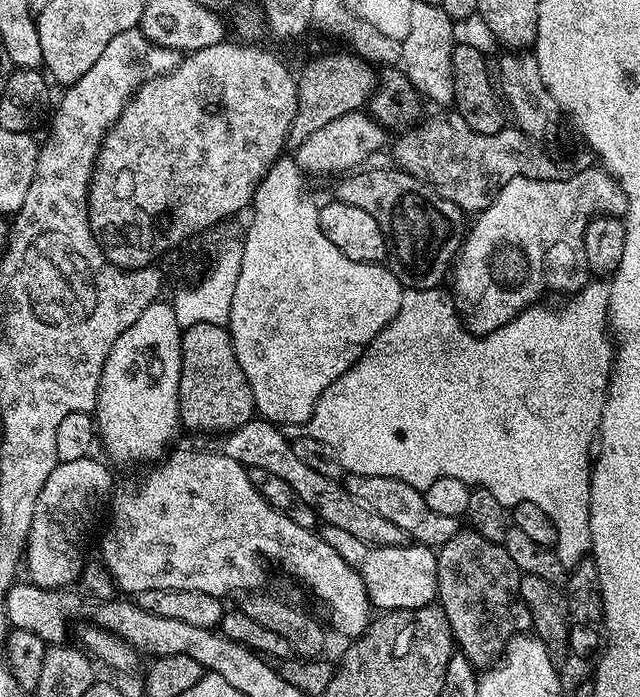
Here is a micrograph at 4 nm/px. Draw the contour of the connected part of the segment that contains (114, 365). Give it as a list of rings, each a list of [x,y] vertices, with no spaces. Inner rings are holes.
[[[157,302],[146,306],[146,310],[142,310],[142,314],[138,314],[138,319],[134,321],[134,326],[126,326],[126,330],[122,330],[122,334],[118,334],[118,342],[114,342],[114,346],[110,346],[110,354],[106,358],[106,366],[102,370],[102,378],[98,386],[98,398],[94,409],[94,423],[98,429],[98,440],[104,448],[116,460],[121,460],[124,464],[140,464],[143,460],[152,460],[156,462],[161,459],[169,451],[168,443],[176,436],[176,431],[181,431],[180,423],[180,403],[178,402],[178,382],[180,381],[180,338],[182,329],[175,317],[175,310],[171,303]]]

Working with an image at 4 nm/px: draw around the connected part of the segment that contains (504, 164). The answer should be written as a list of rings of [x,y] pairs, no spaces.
[[[440,110],[437,116],[429,115],[420,123],[407,129],[396,144],[396,160],[400,171],[409,172],[423,184],[435,188],[442,198],[454,202],[465,214],[479,214],[490,206],[490,202],[514,178],[534,178],[535,180],[559,180],[562,176],[560,164],[547,152],[547,147],[531,140],[525,132],[515,126],[506,126],[498,134],[478,134],[470,130],[466,122],[454,110]]]

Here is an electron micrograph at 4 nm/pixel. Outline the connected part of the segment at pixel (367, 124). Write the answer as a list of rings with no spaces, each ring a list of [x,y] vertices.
[[[361,110],[342,114],[342,118],[334,118],[334,122],[326,122],[322,130],[314,130],[302,146],[294,150],[295,167],[301,173],[316,176],[319,172],[340,172],[336,174],[348,174],[361,166],[367,165],[368,160],[375,152],[380,152],[384,148],[384,143],[388,140],[389,133],[375,120],[367,111]]]

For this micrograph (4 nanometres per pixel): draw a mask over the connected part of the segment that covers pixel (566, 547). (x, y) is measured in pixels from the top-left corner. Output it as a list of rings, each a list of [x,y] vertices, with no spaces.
[[[589,282],[565,302],[561,308],[540,308],[529,306],[515,316],[498,332],[492,332],[483,338],[472,336],[459,317],[455,303],[448,299],[447,293],[441,289],[406,290],[398,314],[381,330],[368,347],[361,352],[356,363],[342,378],[338,378],[318,398],[314,406],[314,414],[306,425],[307,435],[322,442],[332,449],[338,458],[341,469],[354,476],[385,476],[398,478],[410,486],[421,490],[429,488],[438,478],[458,478],[458,482],[485,488],[507,510],[515,504],[534,502],[545,514],[550,514],[554,522],[558,555],[565,570],[578,566],[591,553],[590,538],[590,486],[592,485],[592,465],[594,460],[594,441],[600,430],[600,415],[604,409],[604,398],[608,395],[608,378],[612,373],[614,344],[610,339],[608,327],[608,284]]]

